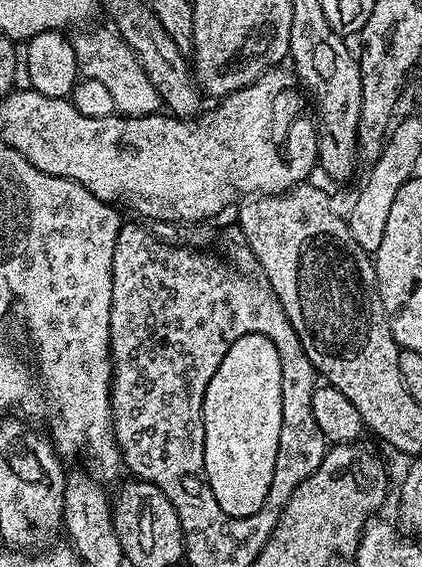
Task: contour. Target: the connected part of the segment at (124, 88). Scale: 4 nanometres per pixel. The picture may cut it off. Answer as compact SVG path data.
M110 28L90 29L76 32L71 41L76 53L78 76L96 81L111 96L116 114L125 117L149 117L158 114L161 109L159 92L153 87L153 83L149 83L145 71L141 71L141 63L136 59L135 52L119 37L118 32Z

